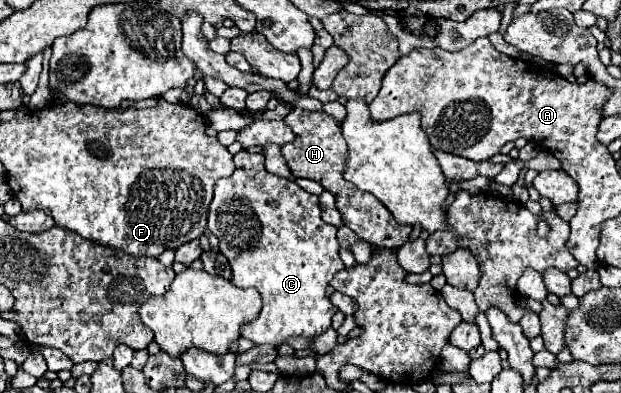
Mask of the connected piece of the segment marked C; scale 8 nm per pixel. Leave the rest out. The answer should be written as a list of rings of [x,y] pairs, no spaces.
[[[246,150],[234,156],[236,170],[230,178],[222,178],[214,186],[214,198],[208,212],[208,230],[218,236],[220,252],[232,266],[232,284],[238,288],[256,288],[262,296],[262,310],[256,320],[240,328],[240,336],[256,344],[280,346],[292,336],[314,338],[330,328],[330,318],[338,312],[330,304],[334,288],[330,280],[338,270],[344,268],[338,254],[336,228],[320,218],[318,196],[308,194],[292,180],[266,172],[262,154],[250,154]]]

